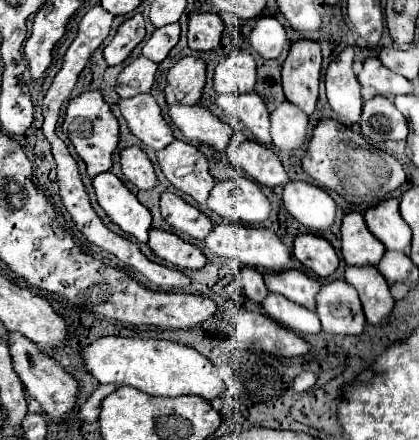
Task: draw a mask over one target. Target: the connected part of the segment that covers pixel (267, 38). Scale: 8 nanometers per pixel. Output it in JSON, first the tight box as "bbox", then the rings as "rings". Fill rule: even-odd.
{"bbox":[249,16,287,60],"rings":[[[263,16],[257,20],[257,24],[249,36],[249,42],[265,60],[279,58],[285,42],[287,42],[285,28],[277,22],[277,18]]]}

